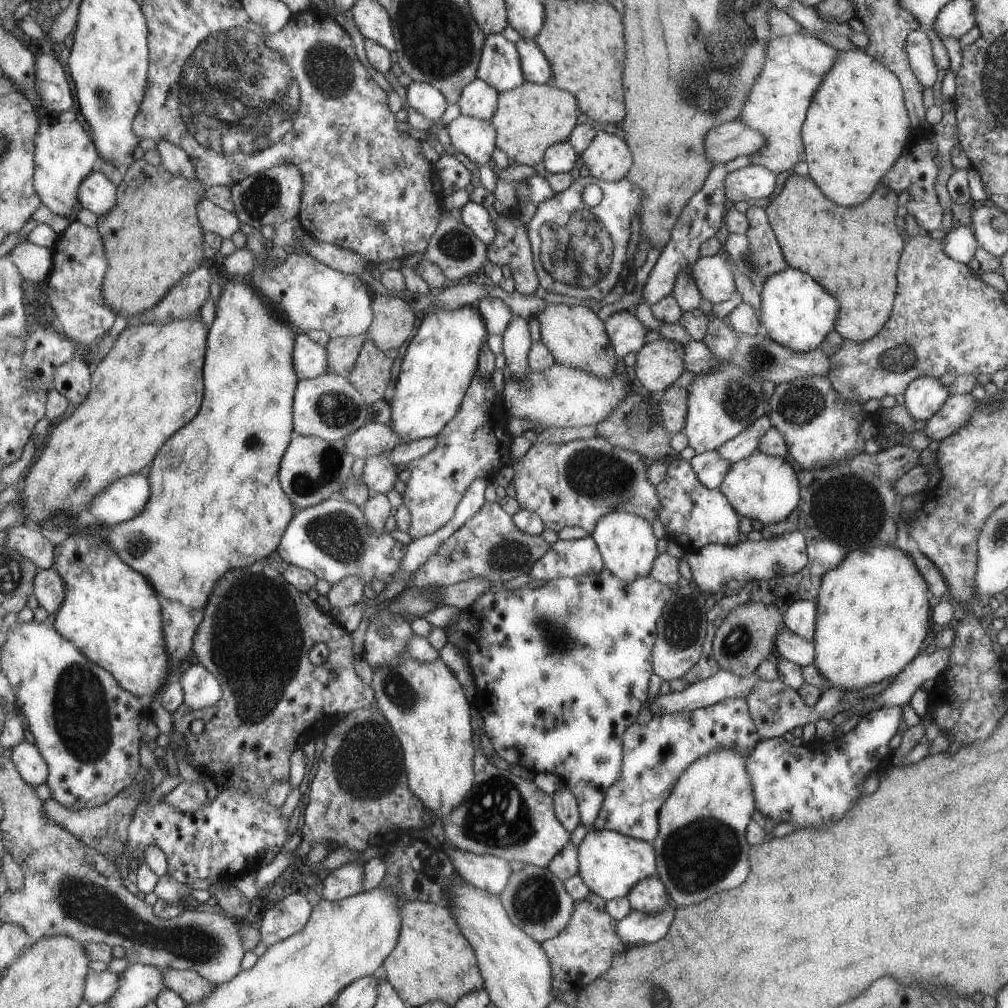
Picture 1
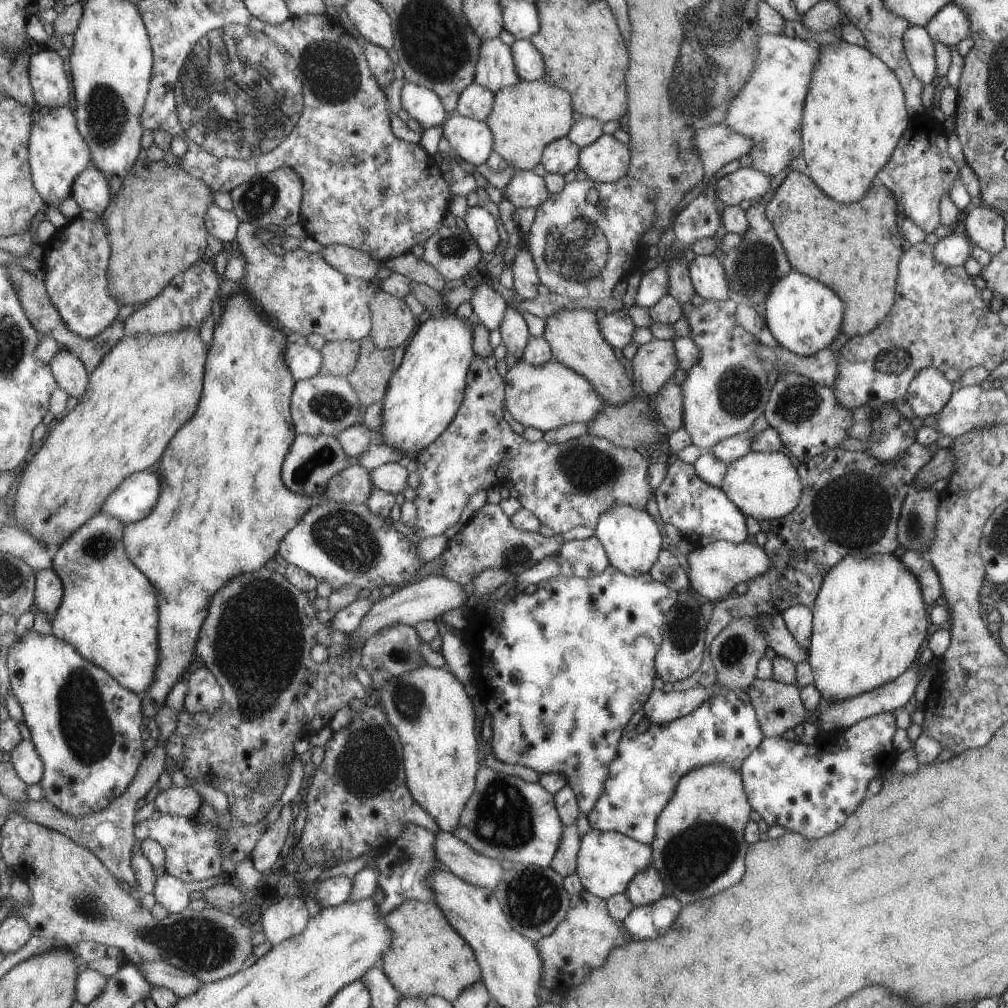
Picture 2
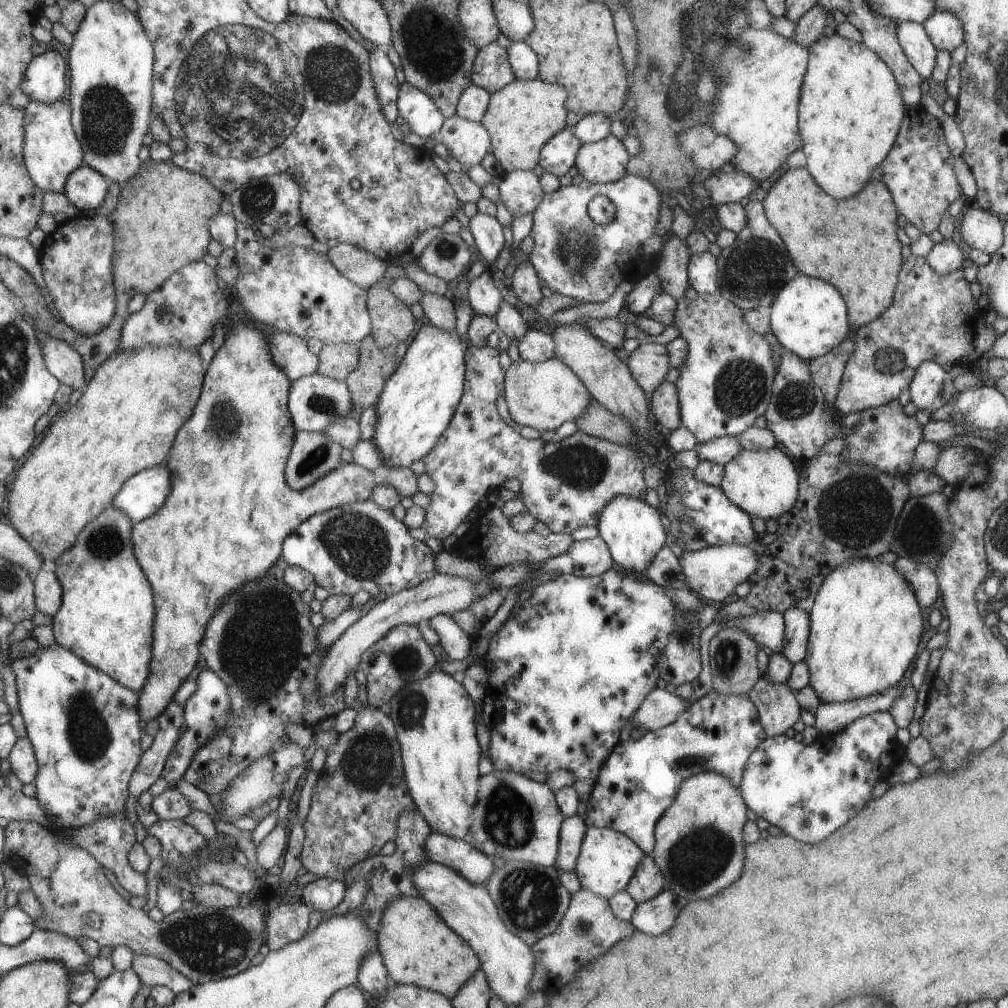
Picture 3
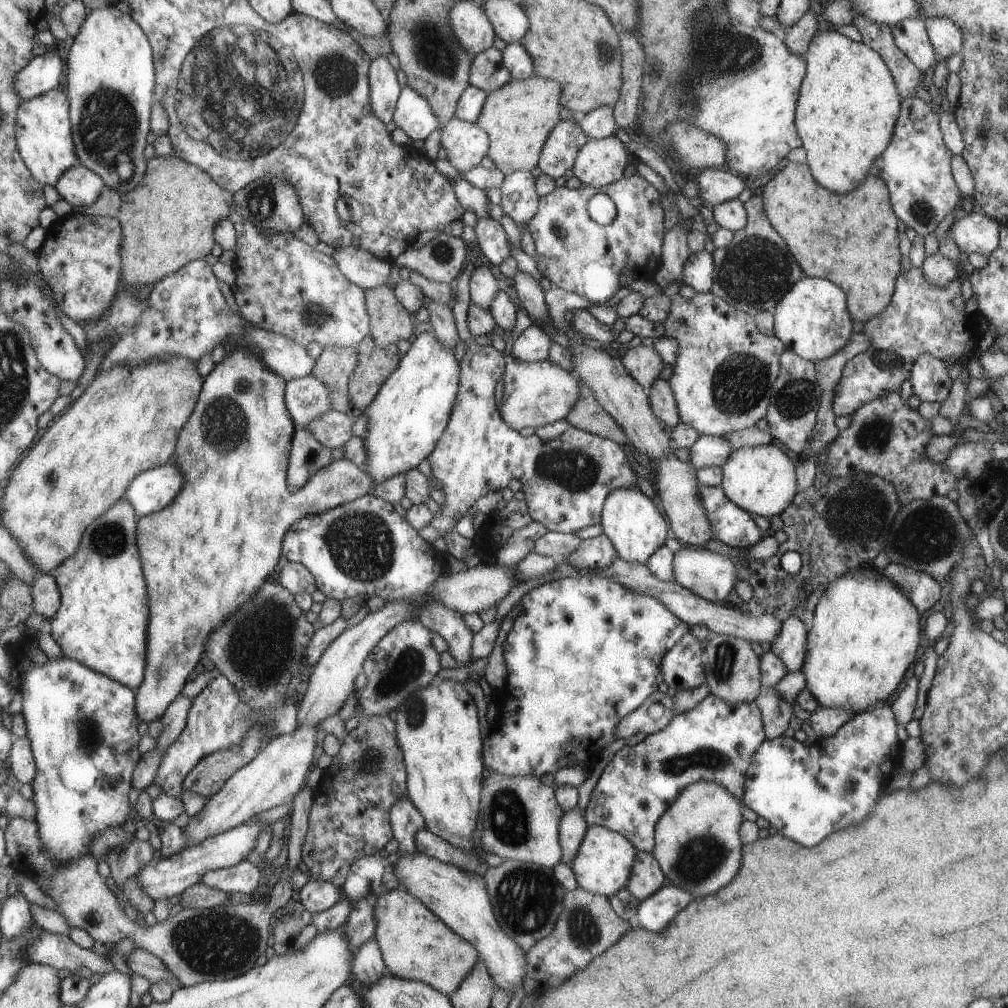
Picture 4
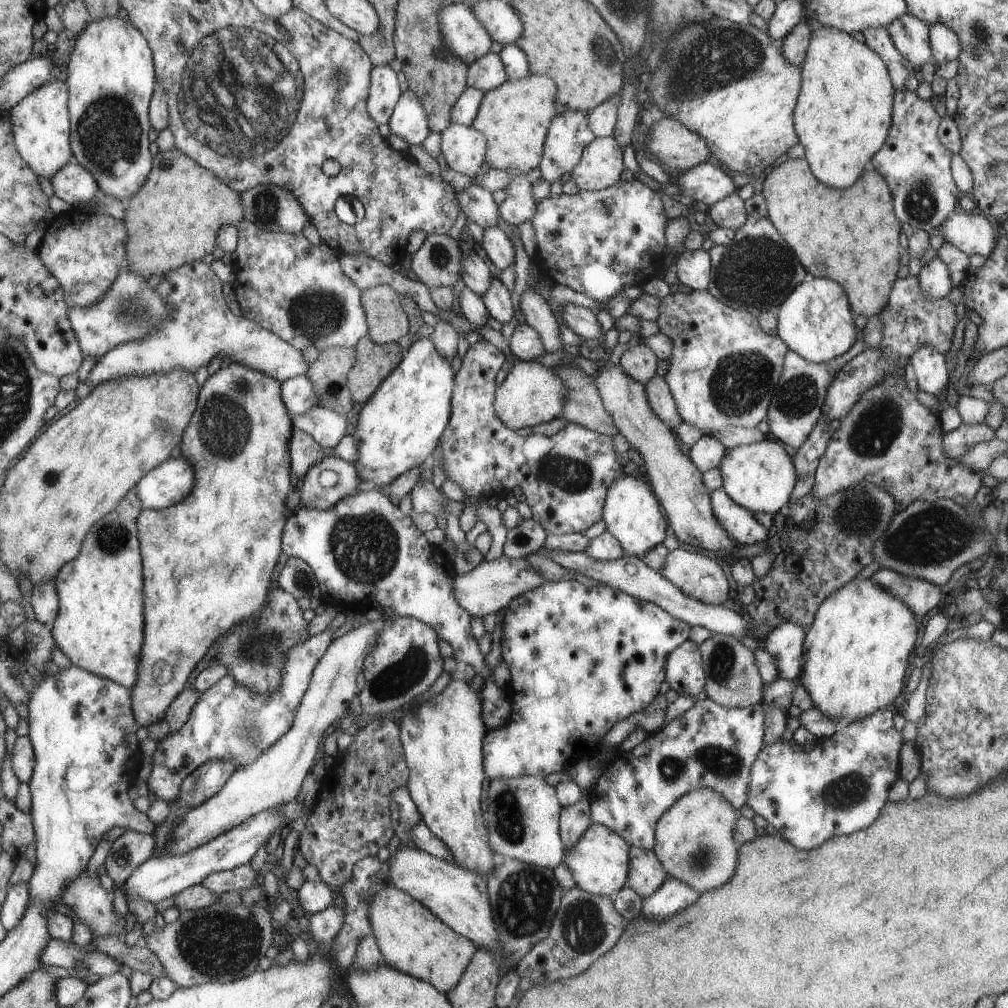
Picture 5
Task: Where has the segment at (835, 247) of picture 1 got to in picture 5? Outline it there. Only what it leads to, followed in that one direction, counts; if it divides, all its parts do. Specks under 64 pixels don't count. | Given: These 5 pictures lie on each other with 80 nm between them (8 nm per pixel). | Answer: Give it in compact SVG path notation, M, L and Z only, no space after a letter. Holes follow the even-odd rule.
M805 158L787 159L759 180L762 190L760 193L767 202L768 218L783 236L784 241L793 246L795 254L801 258L801 264L813 276L825 276L833 278L835 282L841 282L841 286L845 286L845 292L848 294L852 314L869 318L888 304L889 290L892 290L891 286L894 285L893 280L899 268L899 222L891 208L889 188L875 170L869 170L861 174L861 178L853 182L853 186L837 190L817 182L809 168L811 167Z

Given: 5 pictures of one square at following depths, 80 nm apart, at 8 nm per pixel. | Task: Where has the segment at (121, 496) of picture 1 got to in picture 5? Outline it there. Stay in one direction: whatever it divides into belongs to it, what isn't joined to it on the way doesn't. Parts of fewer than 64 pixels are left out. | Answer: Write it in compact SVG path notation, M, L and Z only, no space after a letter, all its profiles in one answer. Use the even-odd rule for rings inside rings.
M183 457L167 459L135 486L145 509L164 509L184 500L194 488L194 470Z

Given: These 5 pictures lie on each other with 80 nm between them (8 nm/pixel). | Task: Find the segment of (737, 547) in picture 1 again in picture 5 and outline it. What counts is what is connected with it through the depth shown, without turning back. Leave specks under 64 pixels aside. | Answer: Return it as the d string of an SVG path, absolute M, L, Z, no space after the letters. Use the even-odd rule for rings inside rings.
M679 547L667 551L658 573L674 584L685 596L708 605L721 605L723 594L727 594L729 588L727 578L721 572L721 566L713 558L705 558L703 554L695 552L685 552Z

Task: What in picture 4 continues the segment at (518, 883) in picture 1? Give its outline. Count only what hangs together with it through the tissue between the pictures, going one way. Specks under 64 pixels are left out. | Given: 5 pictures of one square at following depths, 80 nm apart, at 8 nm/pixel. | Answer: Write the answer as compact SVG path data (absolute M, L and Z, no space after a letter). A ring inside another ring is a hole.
M504 859L498 866L488 867L482 877L487 883L488 897L497 922L504 933L525 952L552 932L566 893L552 869L535 863Z

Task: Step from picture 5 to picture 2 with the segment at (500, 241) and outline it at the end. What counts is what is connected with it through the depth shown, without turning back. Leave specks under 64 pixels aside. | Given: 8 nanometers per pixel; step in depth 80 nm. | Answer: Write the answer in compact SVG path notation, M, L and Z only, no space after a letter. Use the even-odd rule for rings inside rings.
M475 205L466 209L467 212L462 218L466 224L466 230L473 237L483 257L488 259L493 254L499 240L497 222L485 207Z

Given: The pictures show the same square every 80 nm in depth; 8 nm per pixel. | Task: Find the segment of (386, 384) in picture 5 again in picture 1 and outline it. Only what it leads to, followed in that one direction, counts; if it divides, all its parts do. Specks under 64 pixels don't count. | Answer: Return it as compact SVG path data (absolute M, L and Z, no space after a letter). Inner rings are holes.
M465 305L455 310L425 312L421 324L417 326L417 332L407 344L393 395L390 400L386 401L390 410L388 425L397 435L399 443L410 443L425 437L435 437L452 420L463 402L464 394L472 380L472 374L477 371L478 354L486 339L487 331L484 321L475 306Z

